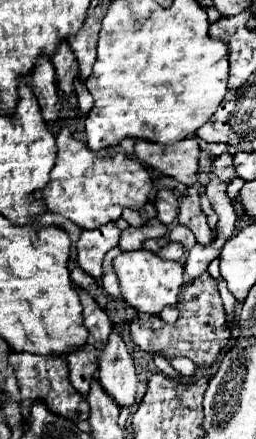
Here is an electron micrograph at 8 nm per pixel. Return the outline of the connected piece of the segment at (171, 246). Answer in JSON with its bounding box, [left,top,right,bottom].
[157,243,183,261]

